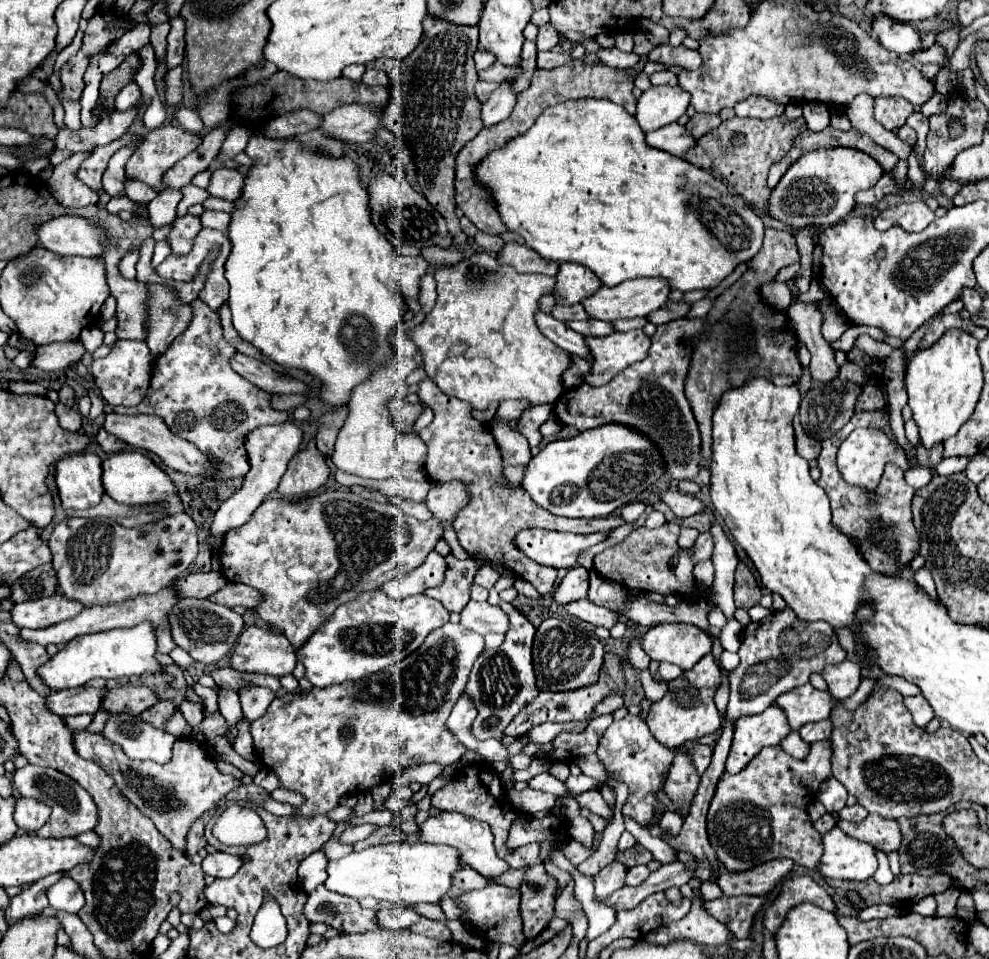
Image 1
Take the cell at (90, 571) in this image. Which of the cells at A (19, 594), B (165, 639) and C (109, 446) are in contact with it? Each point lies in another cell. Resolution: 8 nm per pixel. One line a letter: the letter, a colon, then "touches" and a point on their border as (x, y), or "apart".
A: touches (56, 575)
B: touches (131, 596)
C: apart

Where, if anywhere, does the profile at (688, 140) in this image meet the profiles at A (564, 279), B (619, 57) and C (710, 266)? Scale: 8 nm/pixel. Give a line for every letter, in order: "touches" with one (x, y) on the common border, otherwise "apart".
A: apart
B: apart
C: touches (661, 149)

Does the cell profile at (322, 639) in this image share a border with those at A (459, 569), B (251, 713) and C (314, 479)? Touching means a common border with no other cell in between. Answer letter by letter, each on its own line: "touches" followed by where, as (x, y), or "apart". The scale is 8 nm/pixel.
A: touches (439, 601)
B: apart
C: apart

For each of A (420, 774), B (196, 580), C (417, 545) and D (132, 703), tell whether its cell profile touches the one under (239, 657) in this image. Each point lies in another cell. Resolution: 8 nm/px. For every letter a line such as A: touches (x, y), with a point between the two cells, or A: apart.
A: apart
B: apart
C: touches (289, 641)
D: apart

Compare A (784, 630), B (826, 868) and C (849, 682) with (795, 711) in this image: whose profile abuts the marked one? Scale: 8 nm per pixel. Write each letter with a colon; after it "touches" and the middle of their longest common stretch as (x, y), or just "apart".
A: touches (789, 690)
B: apart
C: touches (832, 695)

